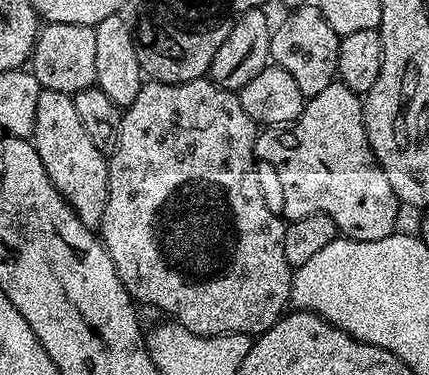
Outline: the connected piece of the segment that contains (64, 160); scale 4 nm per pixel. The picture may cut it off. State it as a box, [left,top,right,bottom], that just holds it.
[31,90,109,228]

